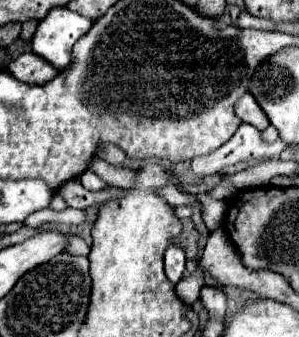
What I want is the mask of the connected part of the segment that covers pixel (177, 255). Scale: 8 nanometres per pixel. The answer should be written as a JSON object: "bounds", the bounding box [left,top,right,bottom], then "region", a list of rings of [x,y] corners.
{"bounds":[164,244,186,284],"region":[[[170,244],[166,248],[166,254],[164,254],[164,268],[166,268],[166,276],[172,284],[178,284],[184,276],[184,268],[186,268],[186,254],[184,250],[180,250],[178,246]]]}

